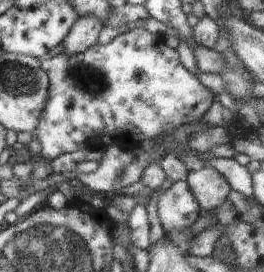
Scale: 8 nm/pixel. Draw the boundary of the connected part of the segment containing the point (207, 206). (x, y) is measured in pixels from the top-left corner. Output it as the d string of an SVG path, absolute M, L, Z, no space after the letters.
M211 165L197 171L189 171L186 181L205 213L219 208L227 200L232 189L227 179Z

